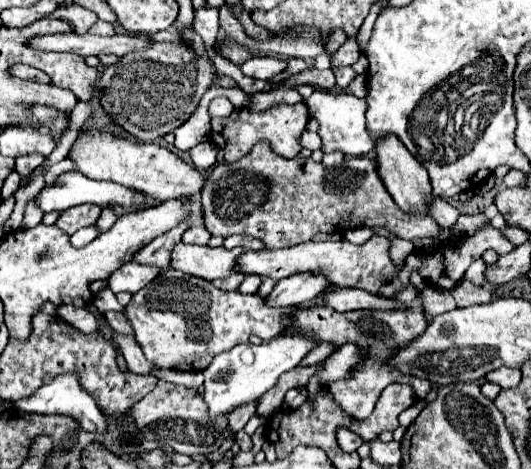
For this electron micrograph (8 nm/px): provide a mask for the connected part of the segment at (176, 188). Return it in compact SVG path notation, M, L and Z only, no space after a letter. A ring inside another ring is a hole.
M80 133L76 143L72 145L70 159L76 161L78 171L92 179L108 179L114 183L122 183L126 187L142 189L146 195L164 203L168 199L180 197L196 197L202 191L202 183L206 181L204 173L196 171L192 165L178 159L168 149L154 143L140 143L122 137L114 137L108 133Z

